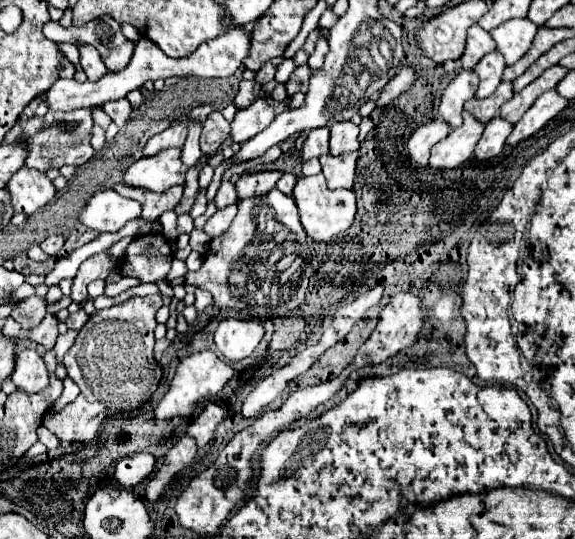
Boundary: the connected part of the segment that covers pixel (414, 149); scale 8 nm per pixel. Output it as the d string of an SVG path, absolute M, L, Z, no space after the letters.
M434 119L430 123L420 125L406 143L406 149L411 161L418 165L428 165L430 150L438 141L442 141L450 133L450 127L442 119Z

